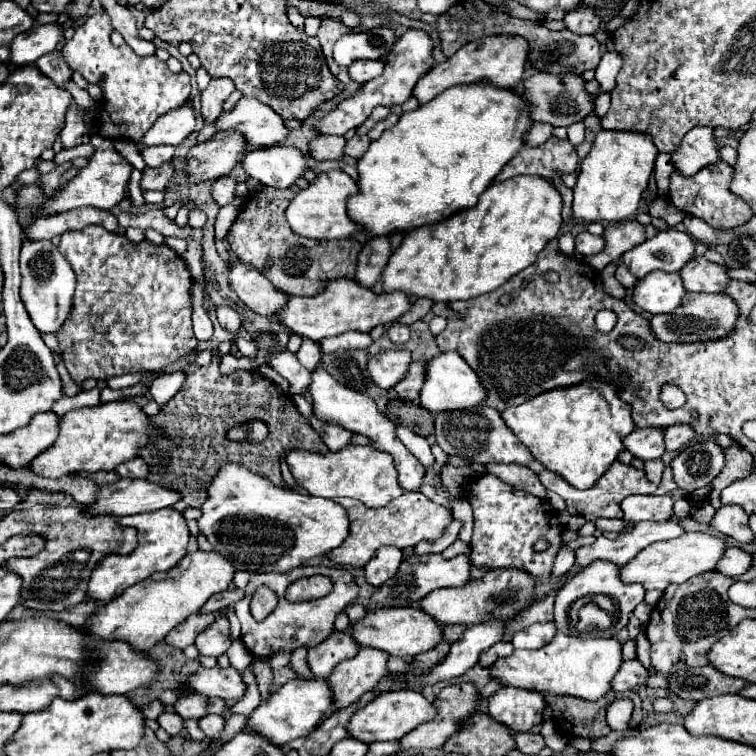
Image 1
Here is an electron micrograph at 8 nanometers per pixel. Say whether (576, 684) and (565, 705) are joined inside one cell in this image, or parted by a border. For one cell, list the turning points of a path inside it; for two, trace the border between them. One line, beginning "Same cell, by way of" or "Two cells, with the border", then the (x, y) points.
Two cells, with the border (544, 695), (572, 696), (582, 698), (583, 700), (595, 701), (599, 698), (602, 698), (605, 694), (607, 694), (607, 692), (611, 691)

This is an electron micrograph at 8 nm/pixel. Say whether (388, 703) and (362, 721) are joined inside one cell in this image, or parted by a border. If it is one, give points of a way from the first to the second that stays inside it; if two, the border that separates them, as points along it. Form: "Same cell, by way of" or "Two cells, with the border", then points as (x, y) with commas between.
Same cell, by way of (364, 727)

